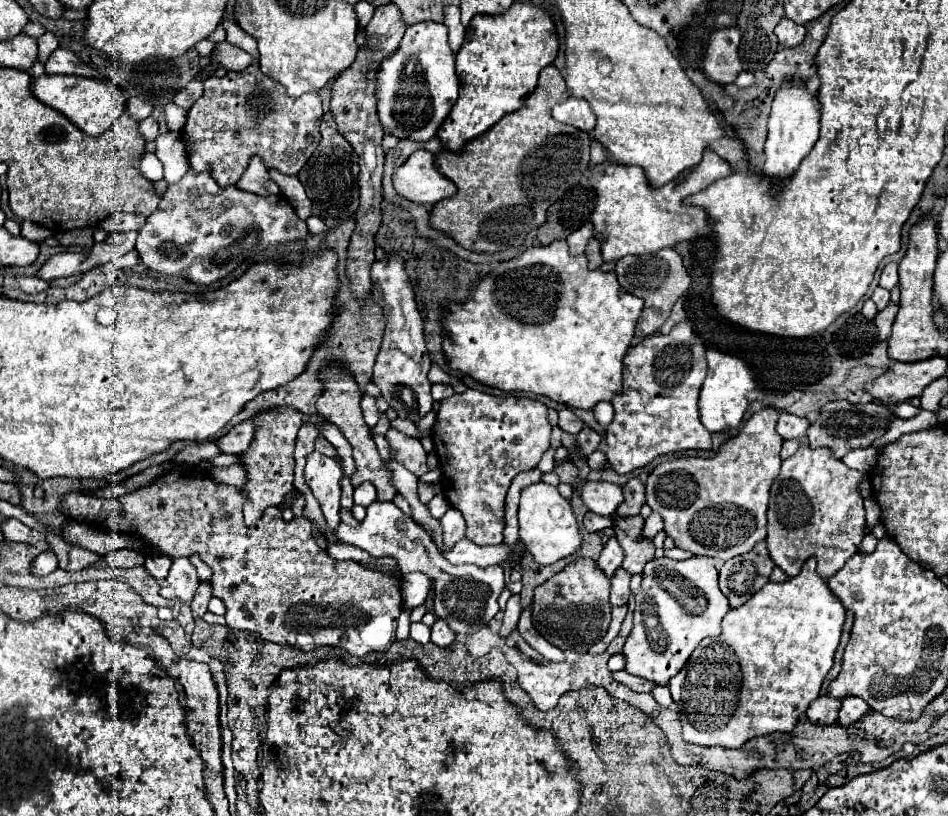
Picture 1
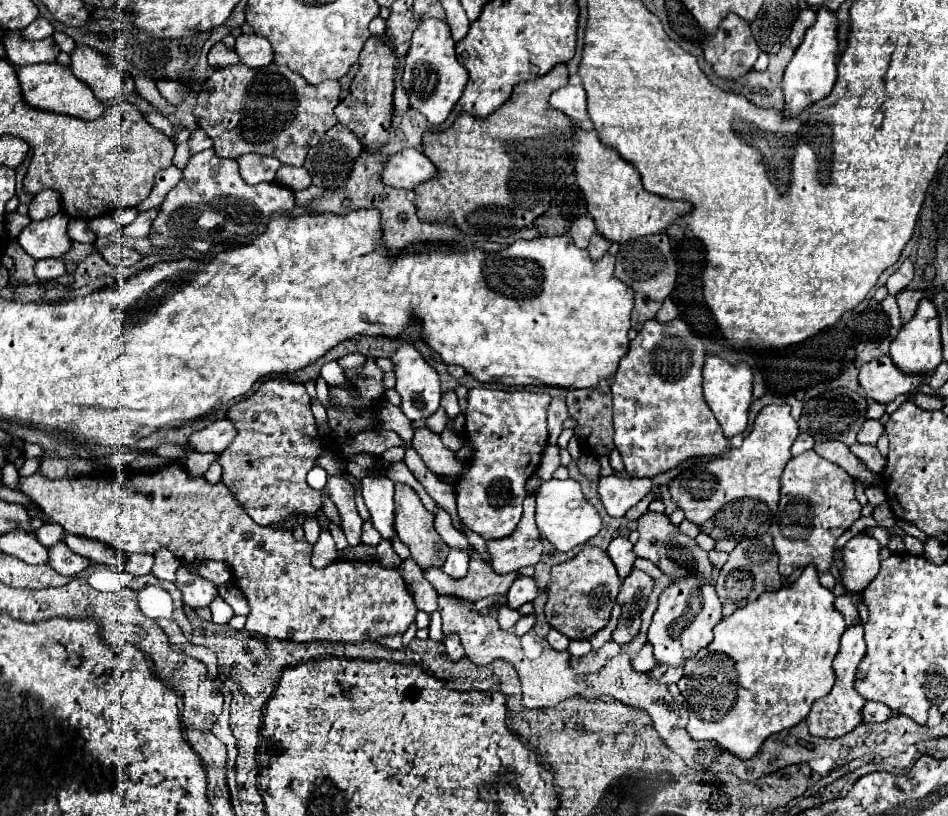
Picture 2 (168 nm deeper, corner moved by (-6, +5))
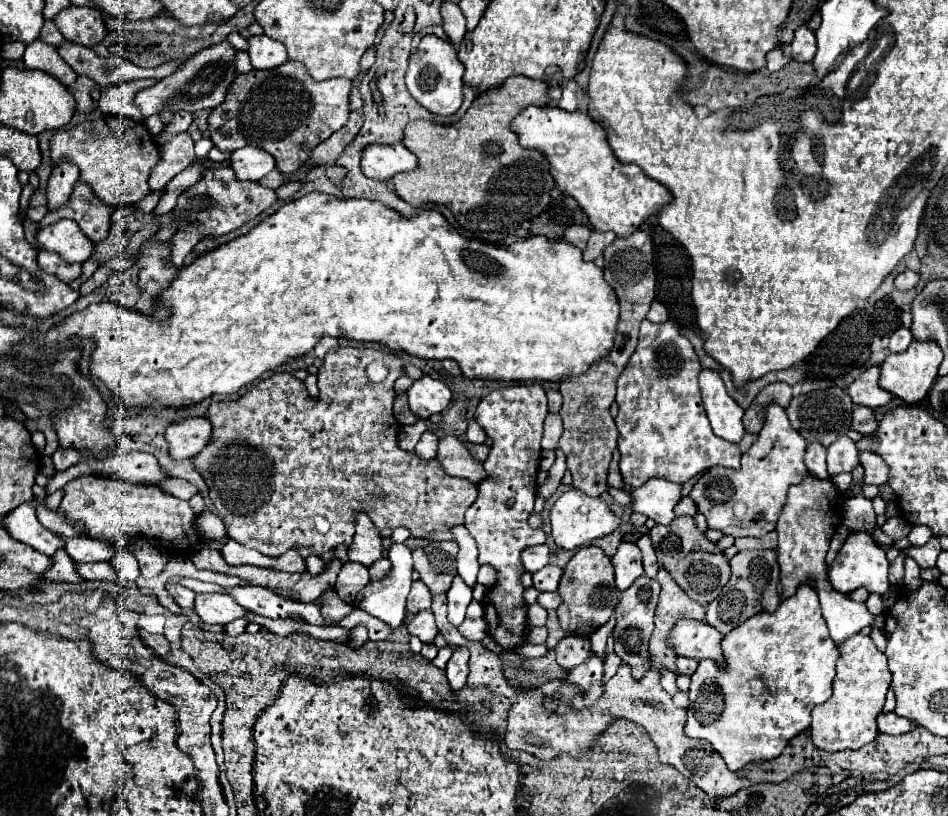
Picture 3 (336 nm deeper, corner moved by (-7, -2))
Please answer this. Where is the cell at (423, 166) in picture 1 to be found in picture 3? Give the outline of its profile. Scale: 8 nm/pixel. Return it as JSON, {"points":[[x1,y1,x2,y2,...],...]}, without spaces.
{"points":[[403,143,367,145,361,153,361,171,381,183,387,183,397,173,413,171,415,167,417,159]]}

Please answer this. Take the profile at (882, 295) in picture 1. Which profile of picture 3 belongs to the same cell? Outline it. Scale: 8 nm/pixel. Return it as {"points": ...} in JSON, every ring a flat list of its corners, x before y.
{"points":[[899,327,899,329,891,335,891,345,889,345,889,349,891,349,893,353,899,353,899,351,907,349,911,341,913,341,913,333,911,333,909,329,905,329,905,327]]}

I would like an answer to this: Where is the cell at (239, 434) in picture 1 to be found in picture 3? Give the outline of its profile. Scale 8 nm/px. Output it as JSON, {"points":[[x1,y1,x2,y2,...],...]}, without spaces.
{"points":[[189,417,173,421,165,429,169,455,173,459,189,459,209,443,209,435,211,423,205,417]]}

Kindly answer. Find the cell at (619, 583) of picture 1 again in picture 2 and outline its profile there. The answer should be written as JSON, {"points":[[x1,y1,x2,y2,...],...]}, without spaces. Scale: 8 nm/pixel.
{"points":[[636,568,622,580,622,588,618,594,622,616,618,620,616,630,612,632,614,642,624,644,640,630,640,612,646,606,646,598,652,586,654,586,654,580]]}

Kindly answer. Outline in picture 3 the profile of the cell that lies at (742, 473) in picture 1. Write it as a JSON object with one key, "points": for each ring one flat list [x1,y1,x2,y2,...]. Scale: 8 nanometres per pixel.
{"points":[[779,405,767,407,767,423,757,435,751,449,741,459,741,469,713,467,705,471,693,487,691,497,699,513,707,517,711,529,721,529,733,537,763,537,775,529,779,511,787,497,787,487,805,479,807,467,803,463,809,443,791,427,787,413]]}

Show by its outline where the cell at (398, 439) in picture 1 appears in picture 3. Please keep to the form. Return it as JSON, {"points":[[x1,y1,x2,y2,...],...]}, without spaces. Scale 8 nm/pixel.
{"points":[[449,435,449,437,439,439,437,459,441,461,443,469,453,477,465,477,471,483,479,483,487,477,483,463,473,459,465,441,461,441,457,437]]}

